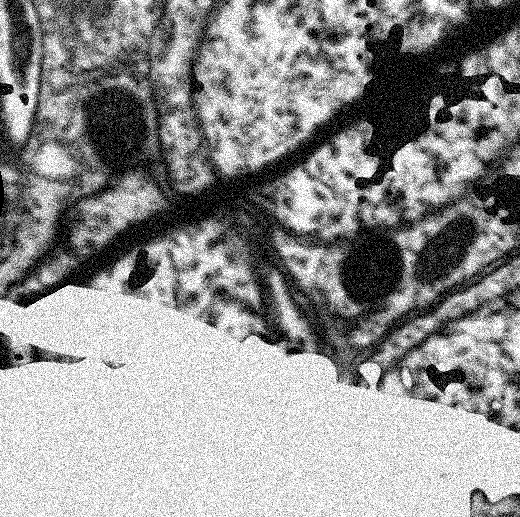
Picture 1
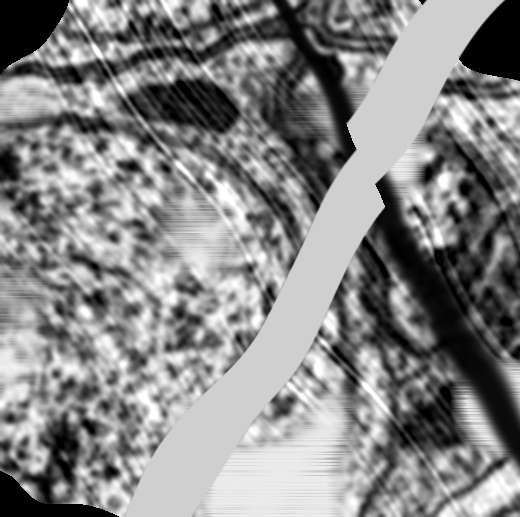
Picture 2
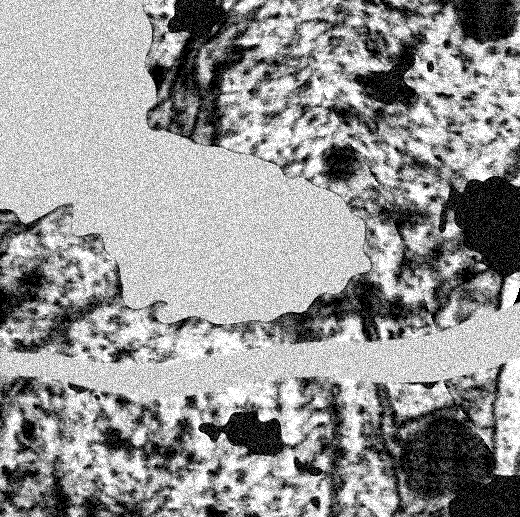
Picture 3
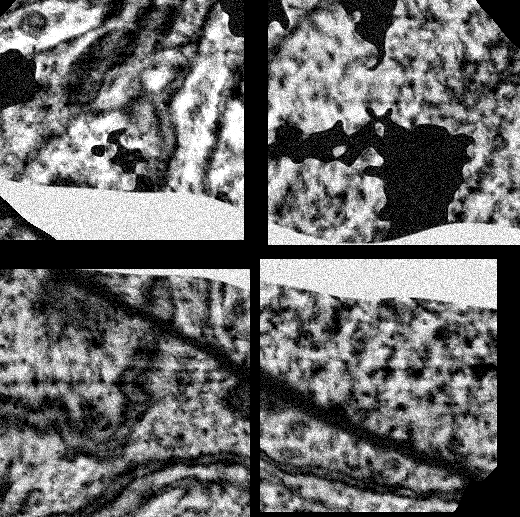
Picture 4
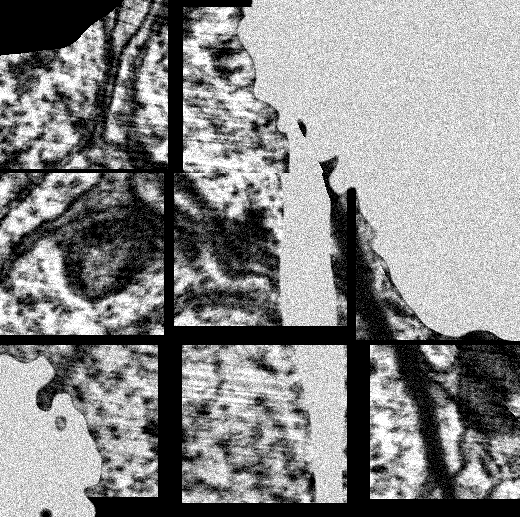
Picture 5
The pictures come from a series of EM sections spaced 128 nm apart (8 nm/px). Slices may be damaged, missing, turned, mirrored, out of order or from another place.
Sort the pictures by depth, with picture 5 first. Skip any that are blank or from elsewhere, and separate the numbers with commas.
5, 3, 1, 2, 4

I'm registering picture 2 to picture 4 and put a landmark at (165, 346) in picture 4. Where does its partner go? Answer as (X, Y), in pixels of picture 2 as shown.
(328, 134)

